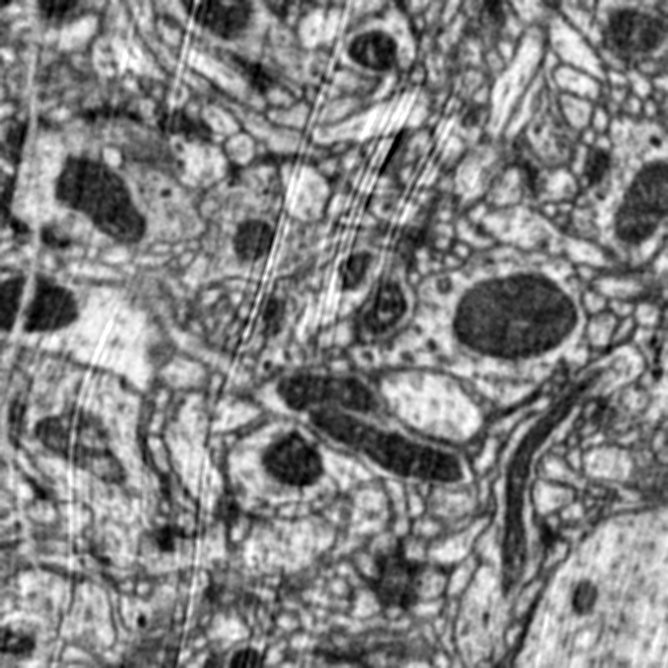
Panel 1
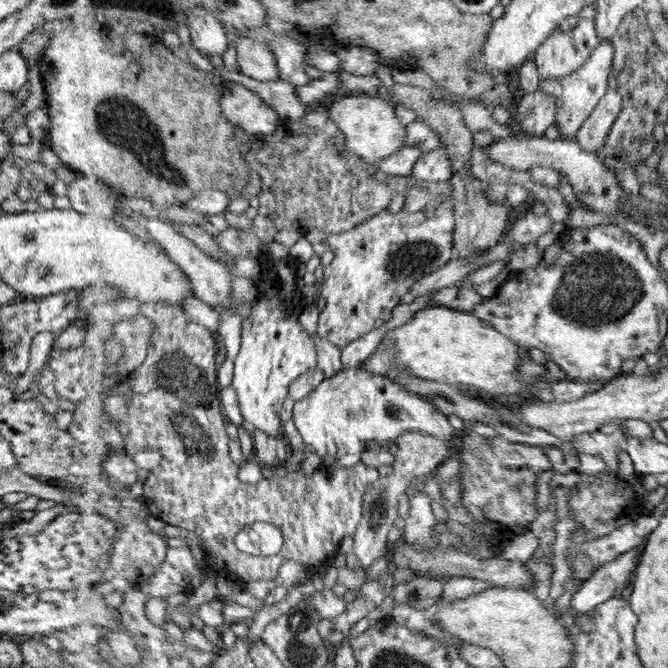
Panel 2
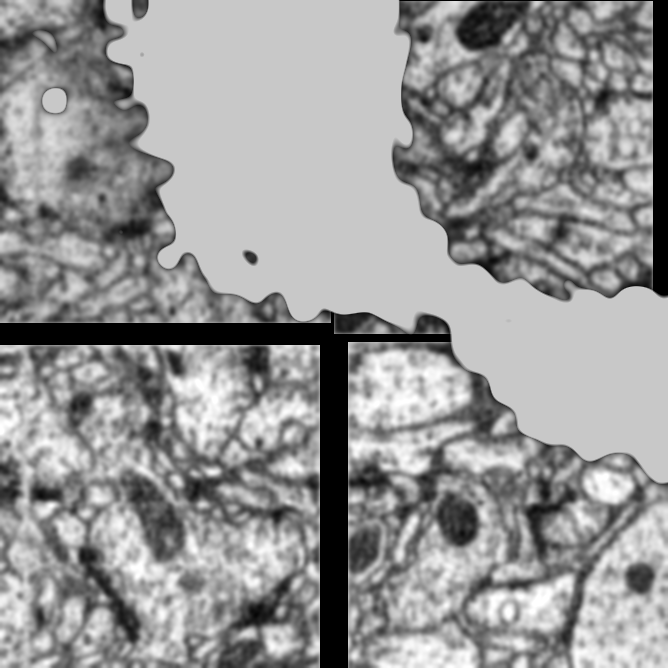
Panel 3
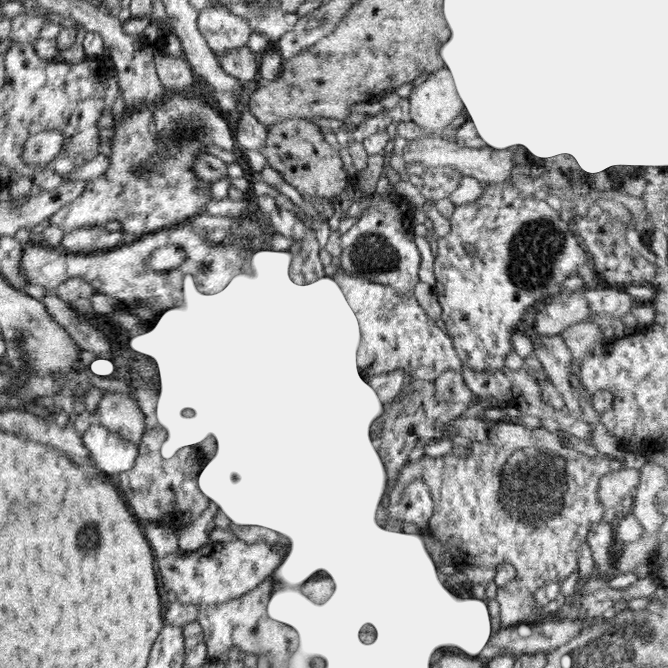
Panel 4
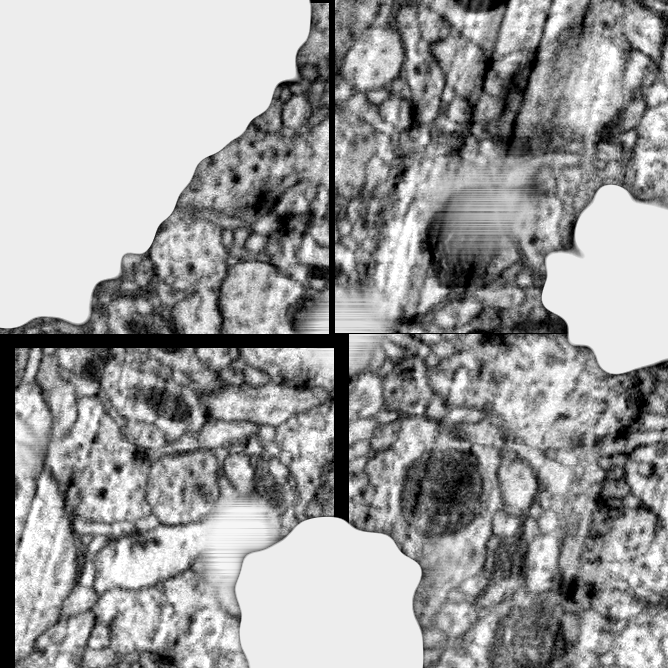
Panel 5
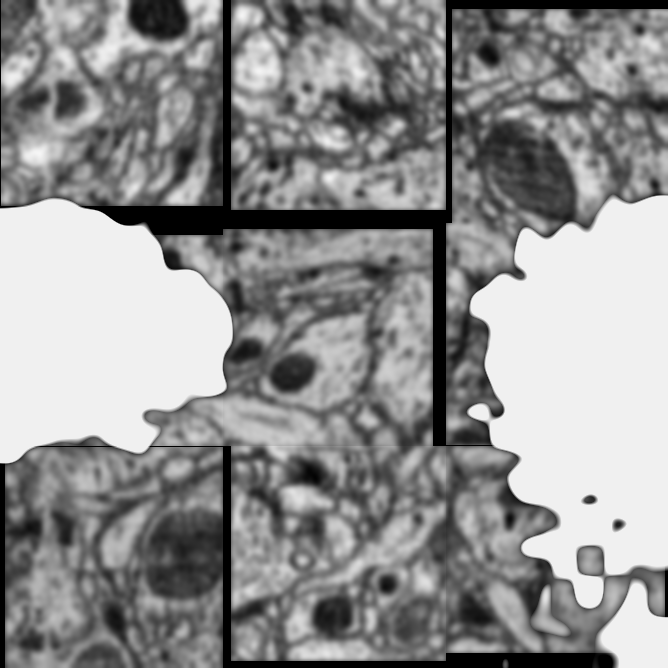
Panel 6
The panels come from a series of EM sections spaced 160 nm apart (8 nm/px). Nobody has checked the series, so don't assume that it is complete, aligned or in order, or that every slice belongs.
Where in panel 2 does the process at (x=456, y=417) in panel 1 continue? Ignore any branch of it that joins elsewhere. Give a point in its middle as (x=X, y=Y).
(x=443, y=346)

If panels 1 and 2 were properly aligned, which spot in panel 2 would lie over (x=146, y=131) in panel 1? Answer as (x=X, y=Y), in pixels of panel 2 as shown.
(x=184, y=66)

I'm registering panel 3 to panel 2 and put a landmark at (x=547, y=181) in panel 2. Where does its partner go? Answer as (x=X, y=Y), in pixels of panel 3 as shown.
(x=466, y=211)

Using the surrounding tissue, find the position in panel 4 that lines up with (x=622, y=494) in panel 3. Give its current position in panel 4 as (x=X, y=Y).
(x=99, y=458)

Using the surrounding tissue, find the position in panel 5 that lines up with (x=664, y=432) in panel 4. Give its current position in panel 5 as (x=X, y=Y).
(x=581, y=427)

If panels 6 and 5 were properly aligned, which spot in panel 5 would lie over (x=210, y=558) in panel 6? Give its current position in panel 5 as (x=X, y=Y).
(x=414, y=501)

